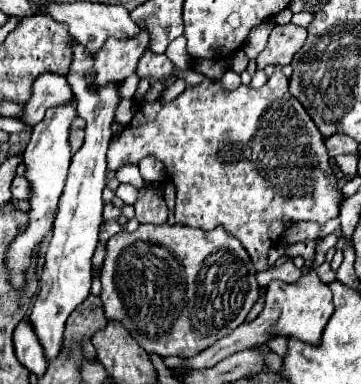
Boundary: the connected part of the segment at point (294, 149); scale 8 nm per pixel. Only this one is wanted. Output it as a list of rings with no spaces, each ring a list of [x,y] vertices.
[[[276,68],[268,82],[258,90],[252,86],[238,86],[230,92],[224,90],[220,80],[204,80],[198,86],[186,86],[186,90],[170,104],[162,106],[160,100],[142,102],[134,120],[118,138],[110,140],[106,152],[108,170],[138,164],[150,154],[166,166],[166,172],[176,186],[176,224],[200,230],[222,226],[228,234],[240,240],[256,270],[268,270],[268,250],[288,226],[300,220],[324,224],[340,214],[342,192],[334,188],[336,178],[328,164],[330,158],[324,148],[324,138],[302,104],[288,92],[288,78],[280,68]]]

